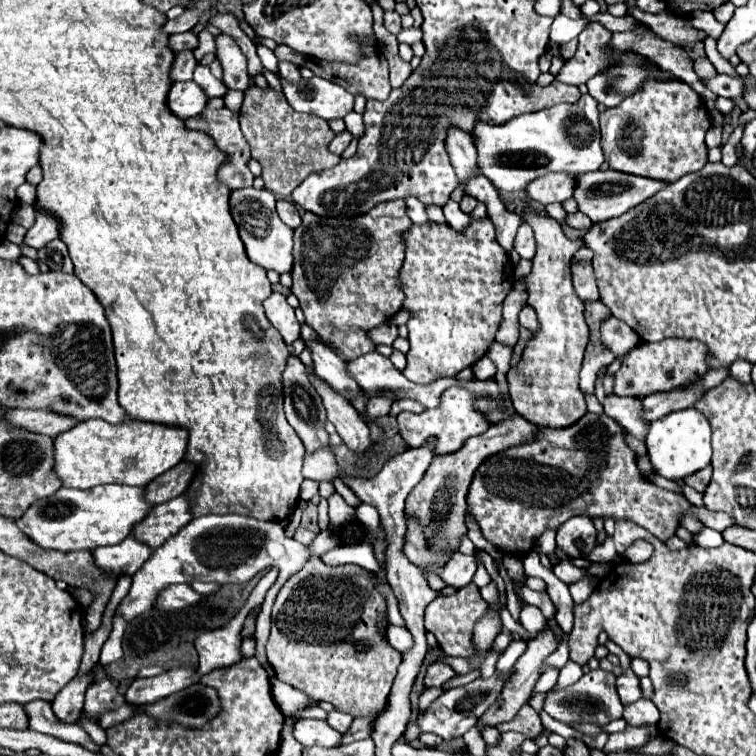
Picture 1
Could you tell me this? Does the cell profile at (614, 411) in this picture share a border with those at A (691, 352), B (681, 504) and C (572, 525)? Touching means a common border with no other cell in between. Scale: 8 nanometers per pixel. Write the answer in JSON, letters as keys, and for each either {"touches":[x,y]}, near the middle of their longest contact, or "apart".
{"A":{"touches":[625,396]},"B":{"touches":[613,419]},"C":"apart"}

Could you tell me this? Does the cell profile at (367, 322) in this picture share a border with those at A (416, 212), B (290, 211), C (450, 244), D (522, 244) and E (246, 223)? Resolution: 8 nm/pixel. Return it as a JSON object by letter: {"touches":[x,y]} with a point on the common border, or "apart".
{"A":{"touches":[407,212]},"B":{"touches":[299,224]},"C":{"touches":[402,266]},"D":"apart","E":{"touches":[292,251]}}

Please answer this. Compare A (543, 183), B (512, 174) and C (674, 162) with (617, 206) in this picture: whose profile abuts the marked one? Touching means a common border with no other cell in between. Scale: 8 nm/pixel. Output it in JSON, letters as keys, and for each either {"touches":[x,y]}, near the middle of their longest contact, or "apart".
{"A":{"touches":[573,186]},"B":{"touches":[586,172]},"C":{"touches":[638,175]}}

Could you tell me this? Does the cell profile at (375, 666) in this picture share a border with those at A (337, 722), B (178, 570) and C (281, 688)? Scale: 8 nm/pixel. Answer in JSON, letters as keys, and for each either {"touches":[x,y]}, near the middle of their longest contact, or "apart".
{"A":{"touches":[345,712]},"B":{"touches":[292,574]},"C":{"touches":[296,688]}}

